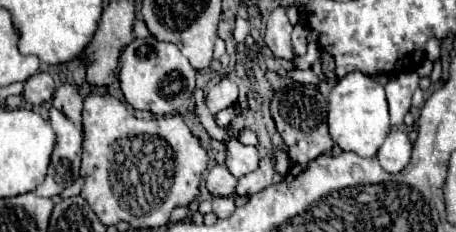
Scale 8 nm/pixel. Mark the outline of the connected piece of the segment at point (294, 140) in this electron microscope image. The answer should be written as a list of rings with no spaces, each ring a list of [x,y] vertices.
[[[285,84],[283,88],[275,90],[275,96],[271,100],[271,112],[293,162],[305,166],[333,148],[333,140],[327,132],[327,100],[317,90],[317,86]]]

